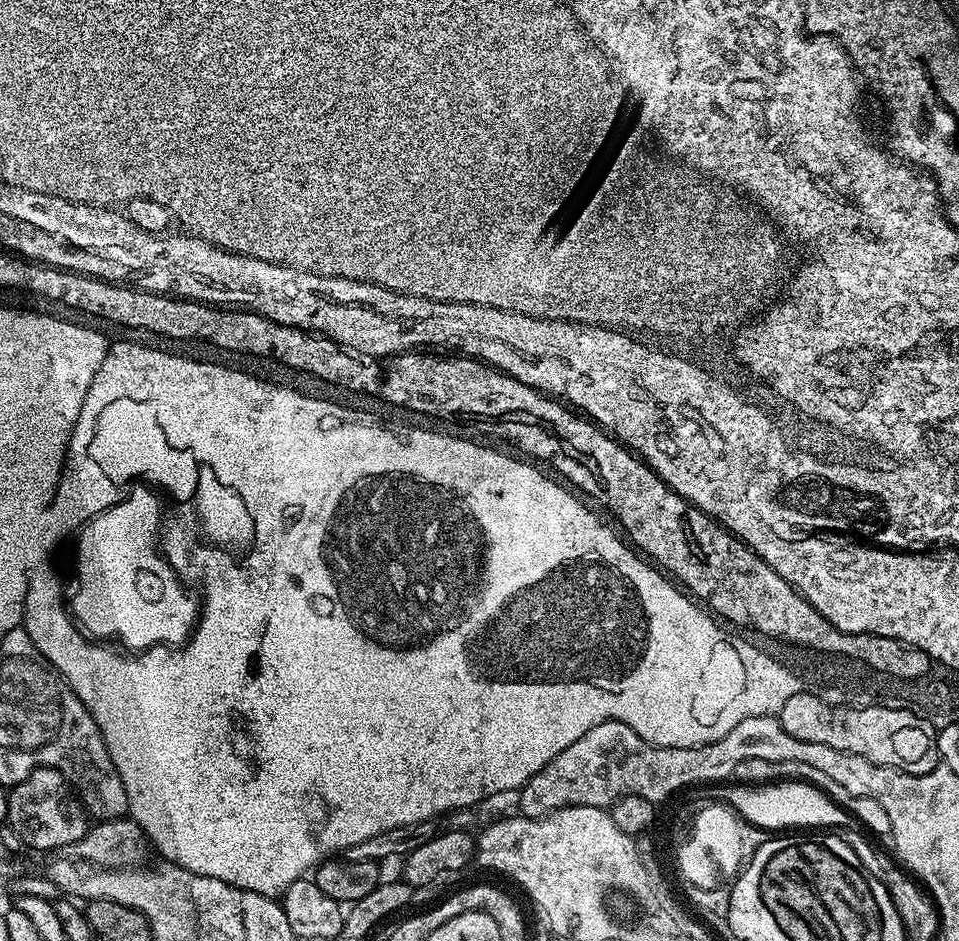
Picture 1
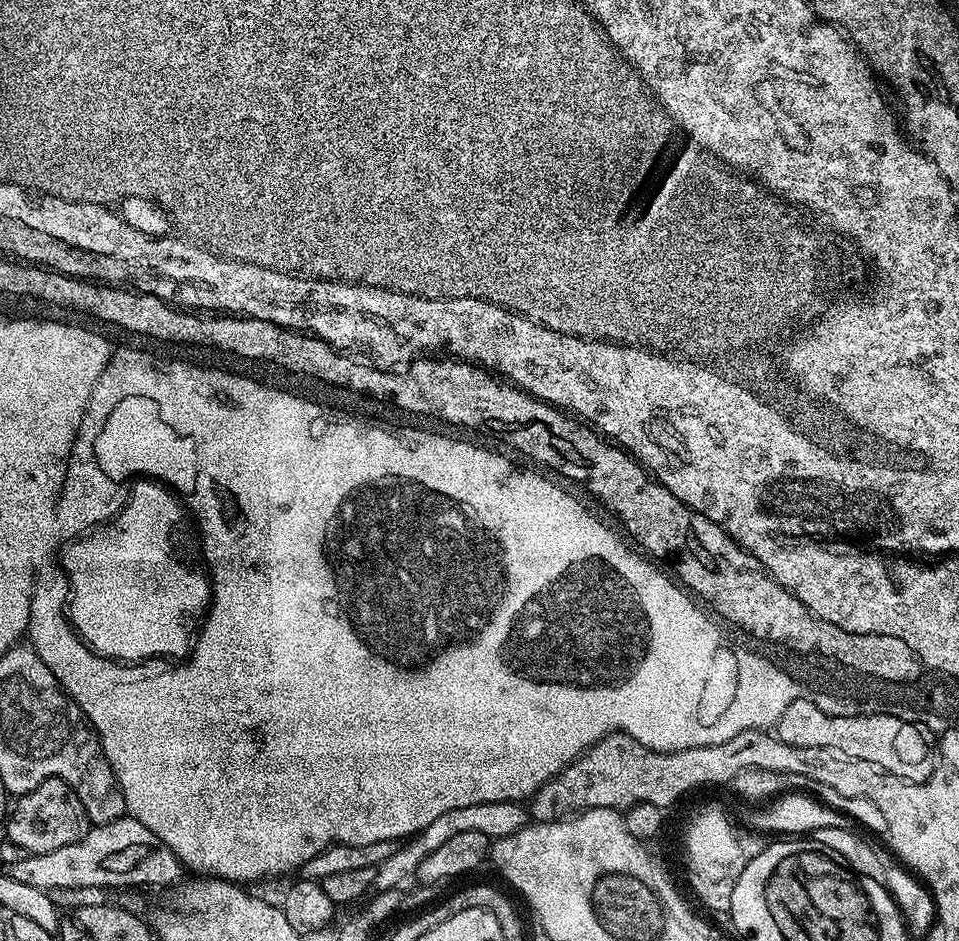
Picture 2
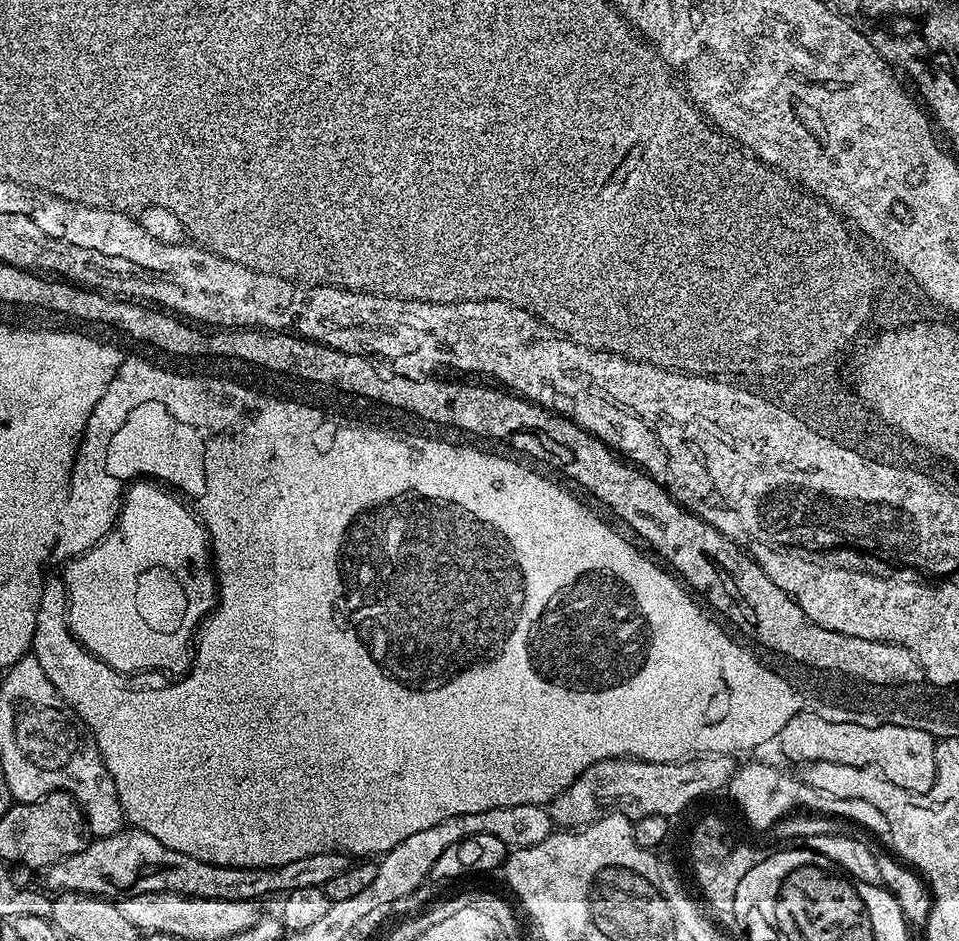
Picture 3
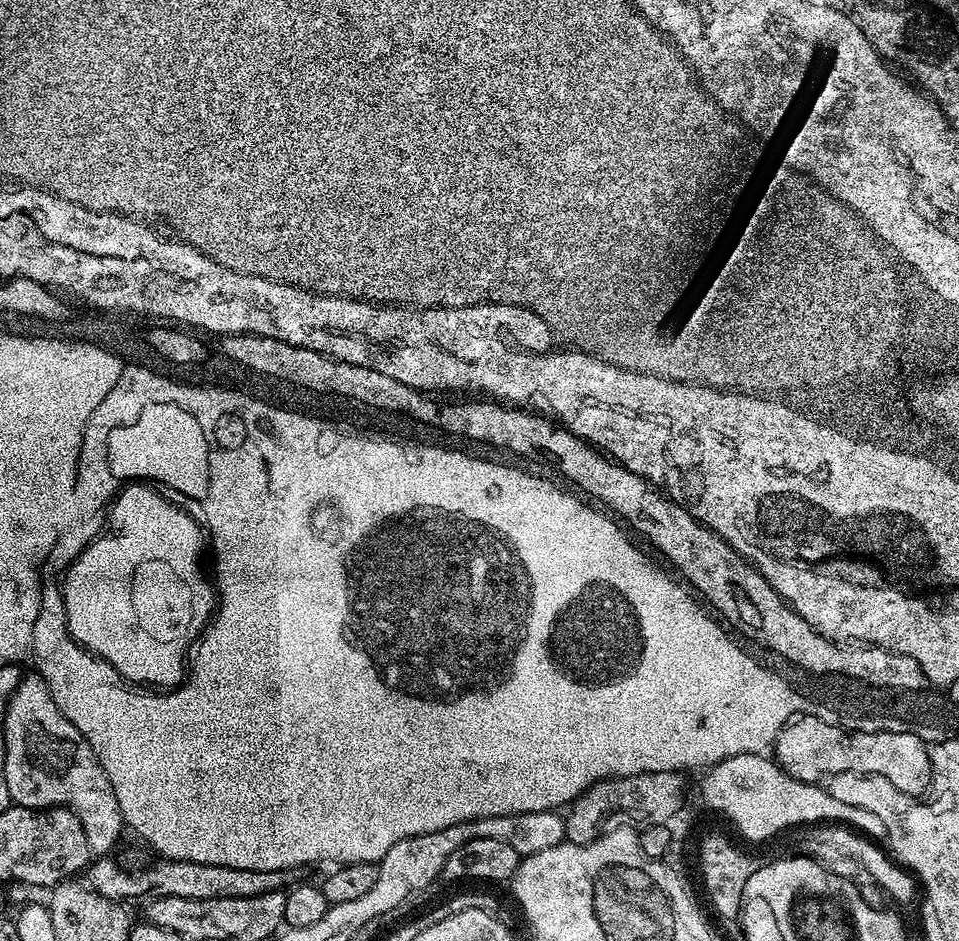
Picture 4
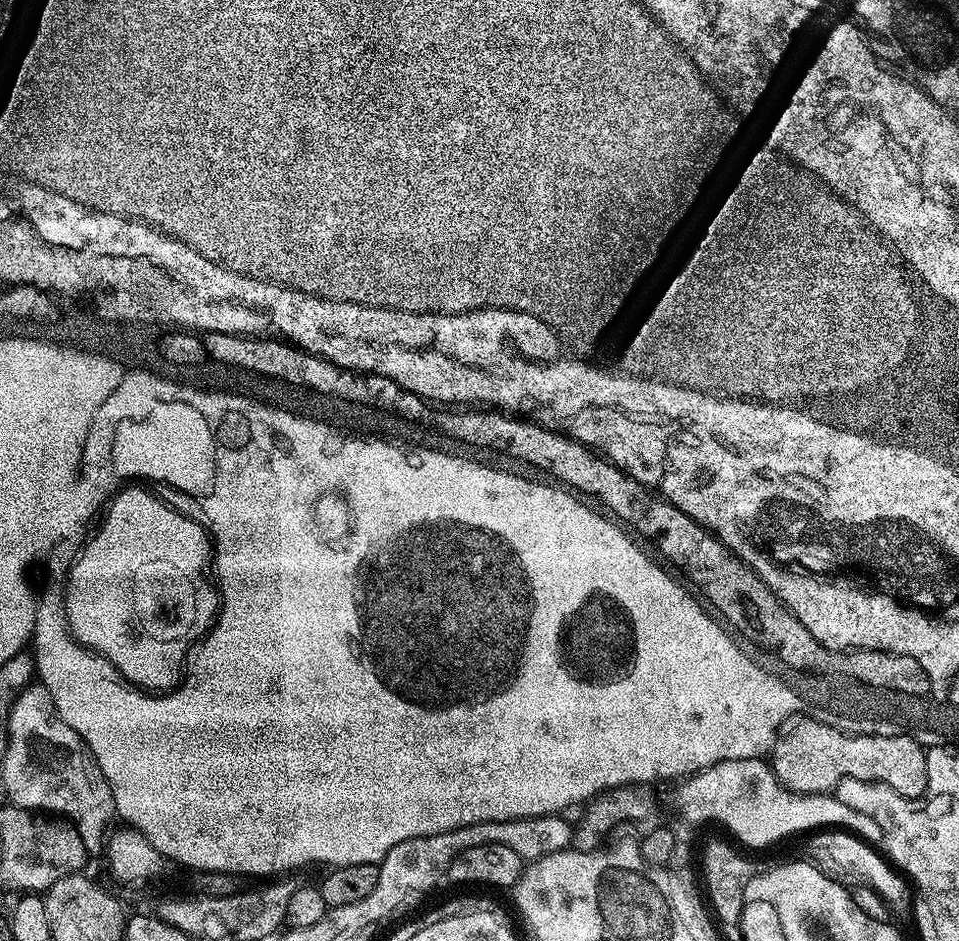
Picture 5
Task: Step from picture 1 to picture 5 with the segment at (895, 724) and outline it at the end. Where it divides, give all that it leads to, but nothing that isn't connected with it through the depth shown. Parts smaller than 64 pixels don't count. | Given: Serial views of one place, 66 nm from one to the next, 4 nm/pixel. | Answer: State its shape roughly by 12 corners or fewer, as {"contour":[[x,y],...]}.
{"contour":[[813,716],[784,720],[772,773],[802,796],[843,779],[916,800],[925,745],[858,736]]}

